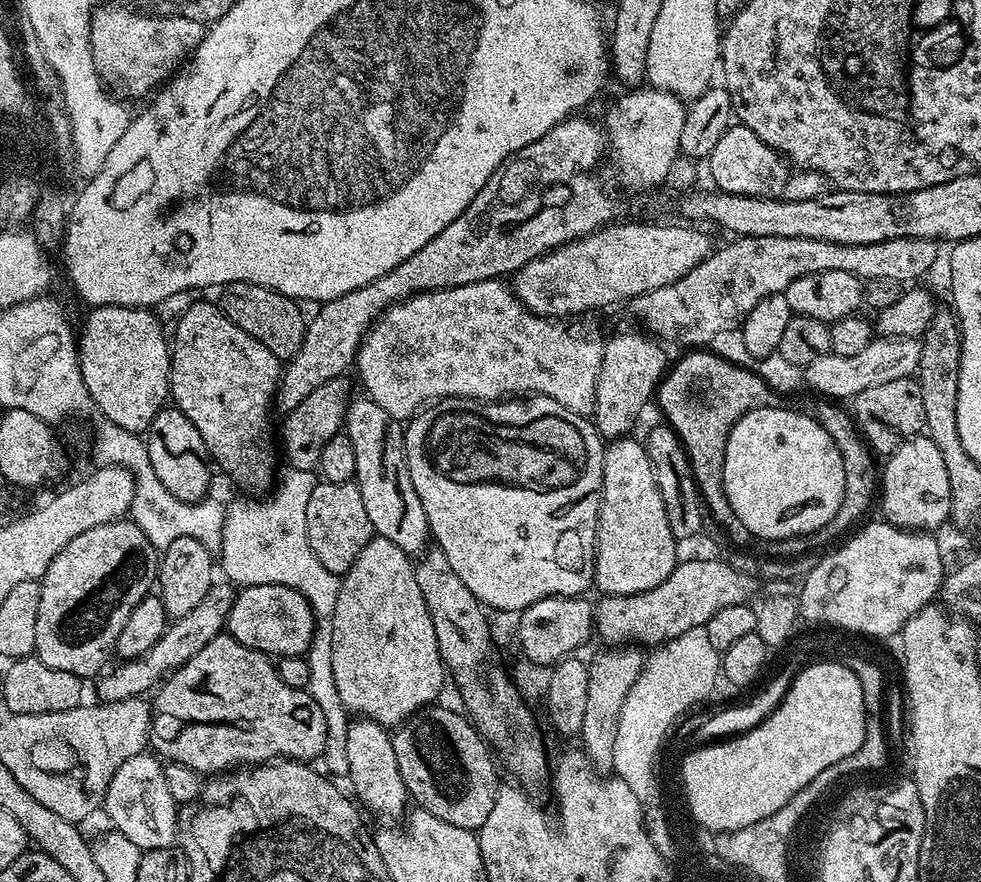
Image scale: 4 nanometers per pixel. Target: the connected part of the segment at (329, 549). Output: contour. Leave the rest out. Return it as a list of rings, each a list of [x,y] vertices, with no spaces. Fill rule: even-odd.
[[[317,482],[310,494],[310,502],[306,502],[306,538],[310,538],[310,550],[314,550],[314,558],[326,566],[335,576],[343,577],[345,572],[354,566],[358,554],[371,542],[374,533],[369,516],[366,515],[366,505],[362,503],[362,494],[356,489],[355,483],[325,484]]]

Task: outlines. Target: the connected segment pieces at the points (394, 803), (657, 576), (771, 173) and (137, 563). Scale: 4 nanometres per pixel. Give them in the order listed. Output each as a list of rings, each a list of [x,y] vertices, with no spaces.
[[[353,719],[346,730],[346,754],[350,761],[347,779],[356,787],[355,799],[374,815],[385,816],[388,819],[385,821],[399,821],[396,819],[405,815],[404,807],[410,804],[410,797],[402,780],[402,770],[398,770],[398,758],[394,758],[389,729],[373,720]]]
[[[621,438],[613,440],[604,449],[604,489],[600,491],[600,521],[596,523],[596,578],[595,587],[601,588],[604,596],[629,596],[630,594],[642,594],[646,590],[654,590],[662,582],[666,582],[668,575],[676,569],[678,559],[675,552],[677,540],[672,537],[670,522],[666,518],[666,506],[662,502],[662,494],[659,492],[658,482],[655,481],[651,460],[647,456],[645,445],[638,439]]]
[[[733,123],[718,138],[718,146],[706,158],[708,172],[717,189],[730,194],[742,194],[754,198],[770,198],[771,200],[783,197],[784,187],[790,175],[789,161],[776,152],[754,130],[750,130],[745,124]]]
[[[131,518],[111,520],[102,526],[86,530],[86,534],[78,534],[78,538],[74,538],[74,542],[61,550],[54,562],[50,562],[46,574],[40,580],[34,655],[46,662],[46,666],[54,666],[54,670],[66,670],[66,674],[81,678],[95,677],[105,667],[103,664],[108,659],[113,659],[118,634],[122,634],[126,618],[130,618],[134,606],[138,606],[138,602],[142,602],[142,598],[153,591],[157,580],[157,549],[152,547],[146,534],[142,534],[140,527]]]

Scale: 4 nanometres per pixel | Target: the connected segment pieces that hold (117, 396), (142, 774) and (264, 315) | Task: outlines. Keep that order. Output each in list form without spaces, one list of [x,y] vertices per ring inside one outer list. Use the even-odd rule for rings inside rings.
[[[106,304],[93,307],[89,312],[92,313],[85,318],[84,329],[78,332],[78,355],[82,378],[90,398],[96,403],[96,411],[114,422],[114,426],[122,426],[122,430],[147,433],[150,422],[154,422],[170,396],[168,379],[172,373],[172,353],[169,337],[166,332],[164,336],[160,329],[155,311],[147,308],[123,308]]]
[[[147,751],[140,752],[134,758],[126,758],[104,795],[102,812],[108,815],[113,829],[121,832],[134,846],[141,850],[149,848],[171,848],[178,840],[178,805],[170,798],[170,789],[166,787],[166,778],[161,761]]]
[[[241,280],[223,285],[219,292],[218,303],[222,314],[226,314],[226,318],[230,318],[234,326],[246,330],[250,338],[258,338],[258,342],[262,342],[262,346],[266,346],[266,350],[270,350],[270,354],[277,356],[281,362],[287,362],[298,354],[304,341],[306,316],[300,313],[301,305],[292,297],[261,284]]]

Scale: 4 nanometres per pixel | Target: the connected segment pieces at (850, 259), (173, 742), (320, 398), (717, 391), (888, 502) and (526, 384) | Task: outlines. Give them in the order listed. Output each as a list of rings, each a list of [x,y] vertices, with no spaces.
[[[742,236],[731,241],[725,248],[709,251],[708,257],[694,270],[682,274],[678,282],[650,290],[631,301],[632,312],[645,324],[653,337],[672,344],[684,346],[708,346],[715,336],[723,334],[727,328],[739,329],[744,319],[767,296],[781,295],[798,278],[806,274],[818,274],[826,270],[846,270],[850,274],[868,280],[912,280],[924,276],[936,264],[937,241],[923,240],[914,236],[894,238],[873,244],[835,244],[818,238],[766,238],[765,236]]]
[[[227,634],[215,636],[213,640],[206,642],[206,646],[202,646],[202,650],[198,650],[198,654],[194,654],[194,658],[187,660],[184,663],[184,667],[172,672],[155,689],[150,703],[154,713],[152,728],[148,732],[151,751],[165,761],[173,764],[181,764],[182,766],[190,766],[190,770],[201,774],[207,774],[207,772],[212,772],[208,774],[224,774],[229,770],[239,769],[241,766],[260,766],[265,762],[275,762],[277,760],[312,762],[315,756],[317,759],[324,755],[326,734],[328,731],[326,730],[326,718],[322,714],[318,702],[314,702],[314,698],[305,689],[286,686],[286,682],[282,682],[282,678],[276,672],[276,664],[273,657],[267,656],[265,652],[259,652],[253,648],[242,646],[242,642],[238,642],[233,636]]]
[[[342,375],[318,386],[314,394],[302,398],[302,402],[298,402],[298,406],[294,406],[294,410],[283,417],[284,456],[288,459],[289,469],[297,468],[312,472],[319,465],[326,442],[330,442],[330,438],[337,436],[345,423],[350,403],[348,379],[347,375]]]
[[[712,350],[685,351],[688,353],[665,371],[654,400],[660,403],[663,419],[684,445],[693,478],[711,519],[713,516],[722,527],[728,528],[734,539],[740,540],[746,536],[744,527],[726,498],[724,481],[714,474],[714,468],[712,472],[712,464],[723,465],[730,432],[737,420],[747,414],[744,410],[744,366],[732,368],[730,361],[708,351]]]
[[[927,434],[913,436],[905,444],[899,444],[882,464],[882,483],[879,485],[878,504],[884,507],[883,519],[898,528],[909,530],[936,530],[949,523],[952,515],[952,490],[946,462],[942,462],[942,450],[938,450],[932,437]]]
[[[503,279],[483,280],[466,286],[419,292],[383,312],[360,344],[354,365],[368,391],[365,392],[367,399],[401,422],[411,420],[421,408],[451,396],[495,402],[525,394],[548,396],[574,414],[591,417],[596,410],[604,340],[592,340],[580,322],[557,322],[546,316],[535,316],[516,297],[515,291],[504,284],[507,283]]]

